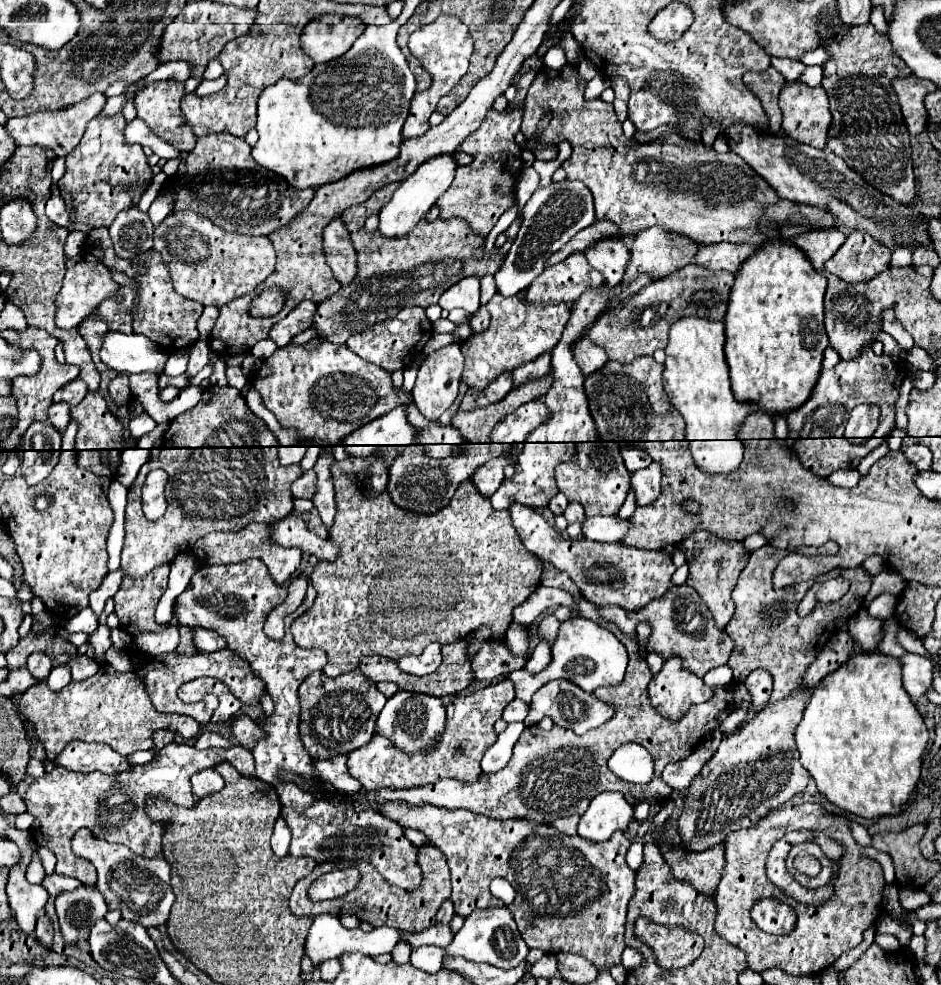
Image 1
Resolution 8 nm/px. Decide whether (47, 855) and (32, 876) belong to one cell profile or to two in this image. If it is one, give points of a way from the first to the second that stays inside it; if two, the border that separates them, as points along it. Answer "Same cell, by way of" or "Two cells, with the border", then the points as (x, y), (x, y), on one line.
Two cells, with the border (35, 852), (41, 859), (46, 875)

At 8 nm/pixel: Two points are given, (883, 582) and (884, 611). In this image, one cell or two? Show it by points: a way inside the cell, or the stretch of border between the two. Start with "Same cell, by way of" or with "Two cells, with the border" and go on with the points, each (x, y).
Two cells, with the border (867, 609), (869, 604), (881, 594), (888, 593), (897, 597)

